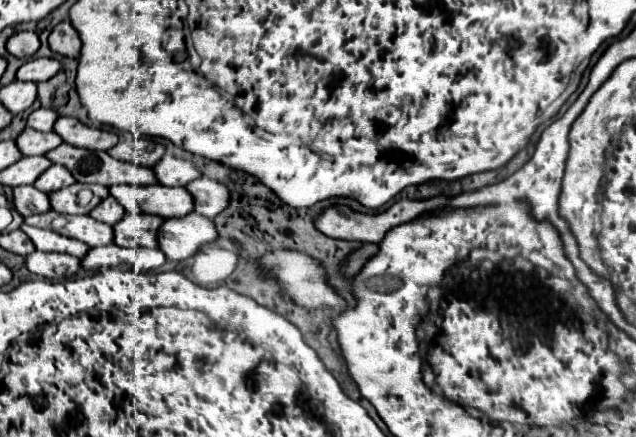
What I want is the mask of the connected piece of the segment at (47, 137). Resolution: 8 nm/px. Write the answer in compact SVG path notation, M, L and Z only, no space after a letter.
M24 128L22 134L16 140L18 150L22 152L22 156L42 156L50 150L54 150L56 146L62 144L62 138L54 132L38 132L38 130L30 130Z

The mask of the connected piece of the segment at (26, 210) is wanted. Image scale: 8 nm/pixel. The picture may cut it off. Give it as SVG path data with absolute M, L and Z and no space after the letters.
M18 186L14 188L14 210L20 216L30 216L30 214L42 214L50 210L50 202L48 196L40 190L36 190L34 186Z

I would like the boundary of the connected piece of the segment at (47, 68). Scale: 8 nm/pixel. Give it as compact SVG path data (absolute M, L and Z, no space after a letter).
M32 58L20 66L16 78L30 82L44 82L46 78L52 78L58 72L58 66L60 62L54 58Z

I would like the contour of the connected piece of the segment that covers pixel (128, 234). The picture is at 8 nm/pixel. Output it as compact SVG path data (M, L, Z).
M126 214L114 224L114 244L116 246L142 246L158 248L156 232L162 226L162 218L148 214Z

